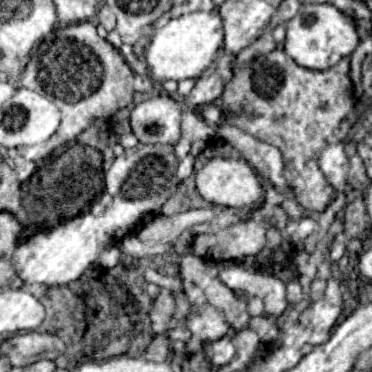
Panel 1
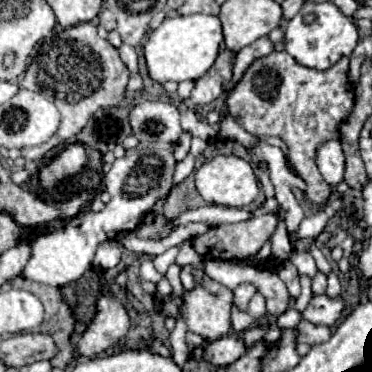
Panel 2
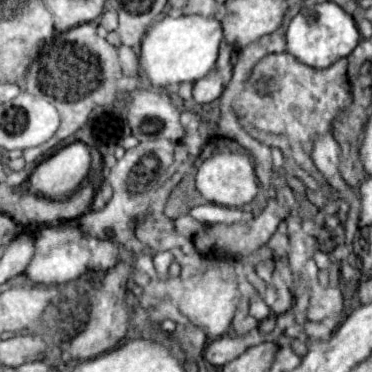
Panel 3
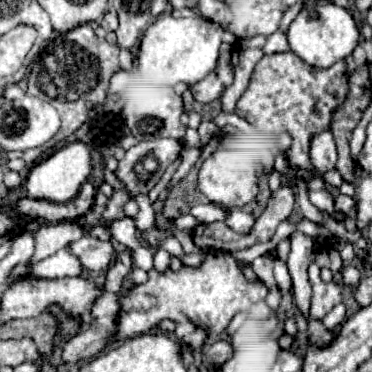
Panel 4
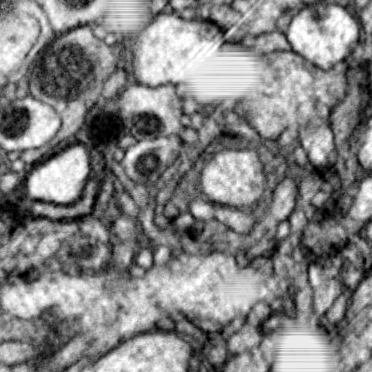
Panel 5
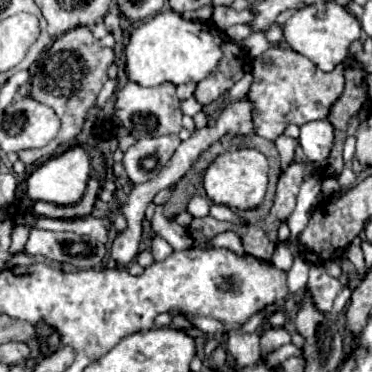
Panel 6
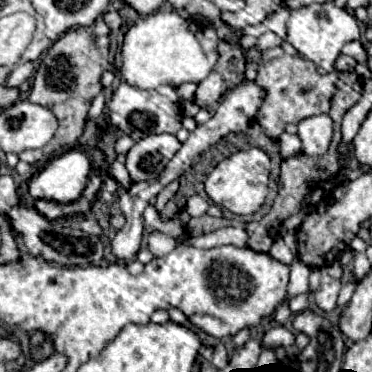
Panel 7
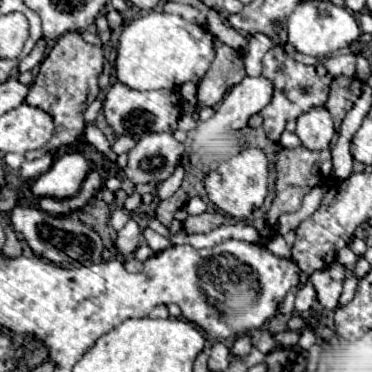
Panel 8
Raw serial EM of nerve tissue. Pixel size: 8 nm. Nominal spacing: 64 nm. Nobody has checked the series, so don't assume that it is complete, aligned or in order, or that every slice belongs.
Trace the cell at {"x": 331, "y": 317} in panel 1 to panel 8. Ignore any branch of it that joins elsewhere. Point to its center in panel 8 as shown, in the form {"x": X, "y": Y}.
{"x": 328, "y": 291}

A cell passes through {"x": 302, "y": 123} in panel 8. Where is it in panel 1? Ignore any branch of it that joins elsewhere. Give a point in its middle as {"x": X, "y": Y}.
{"x": 335, "y": 163}

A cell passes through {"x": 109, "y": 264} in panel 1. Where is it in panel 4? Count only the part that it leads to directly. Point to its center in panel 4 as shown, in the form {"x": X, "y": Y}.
{"x": 95, "y": 255}

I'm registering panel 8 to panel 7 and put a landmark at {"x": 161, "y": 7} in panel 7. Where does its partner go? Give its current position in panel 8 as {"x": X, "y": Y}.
{"x": 161, "y": 7}

